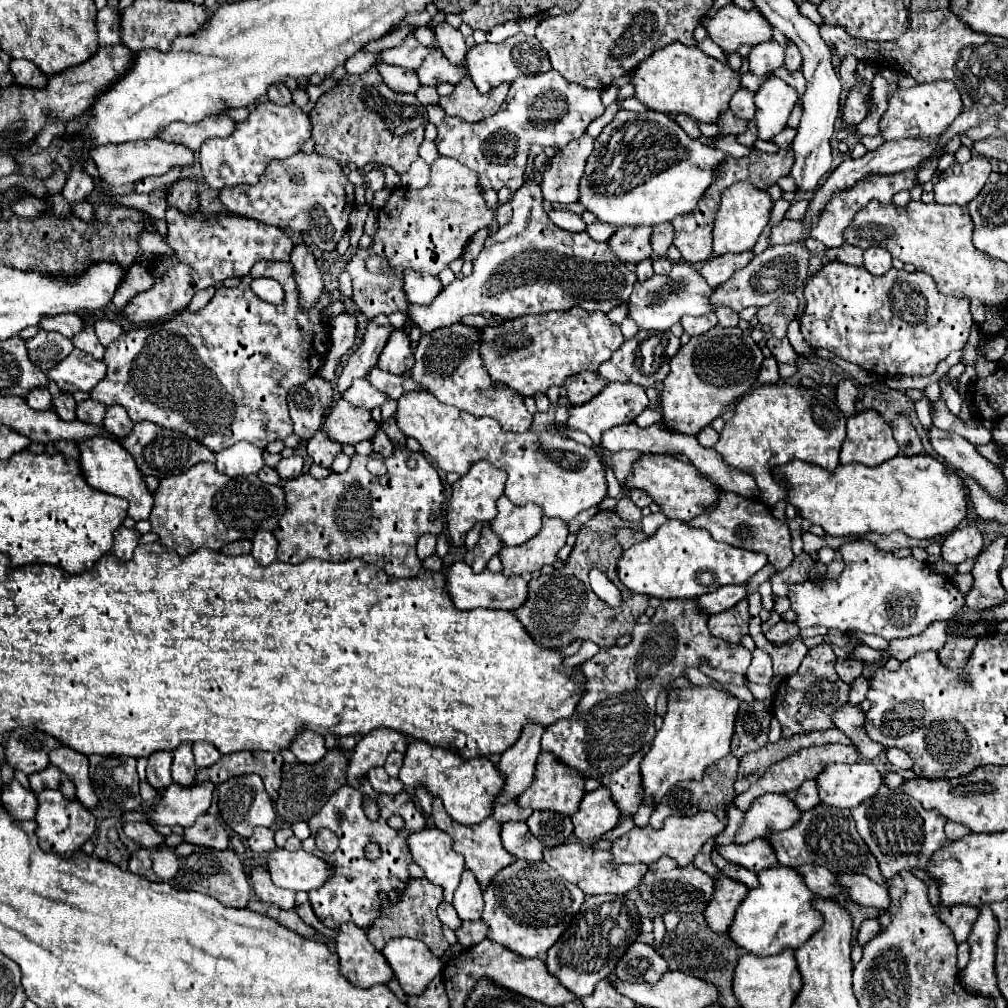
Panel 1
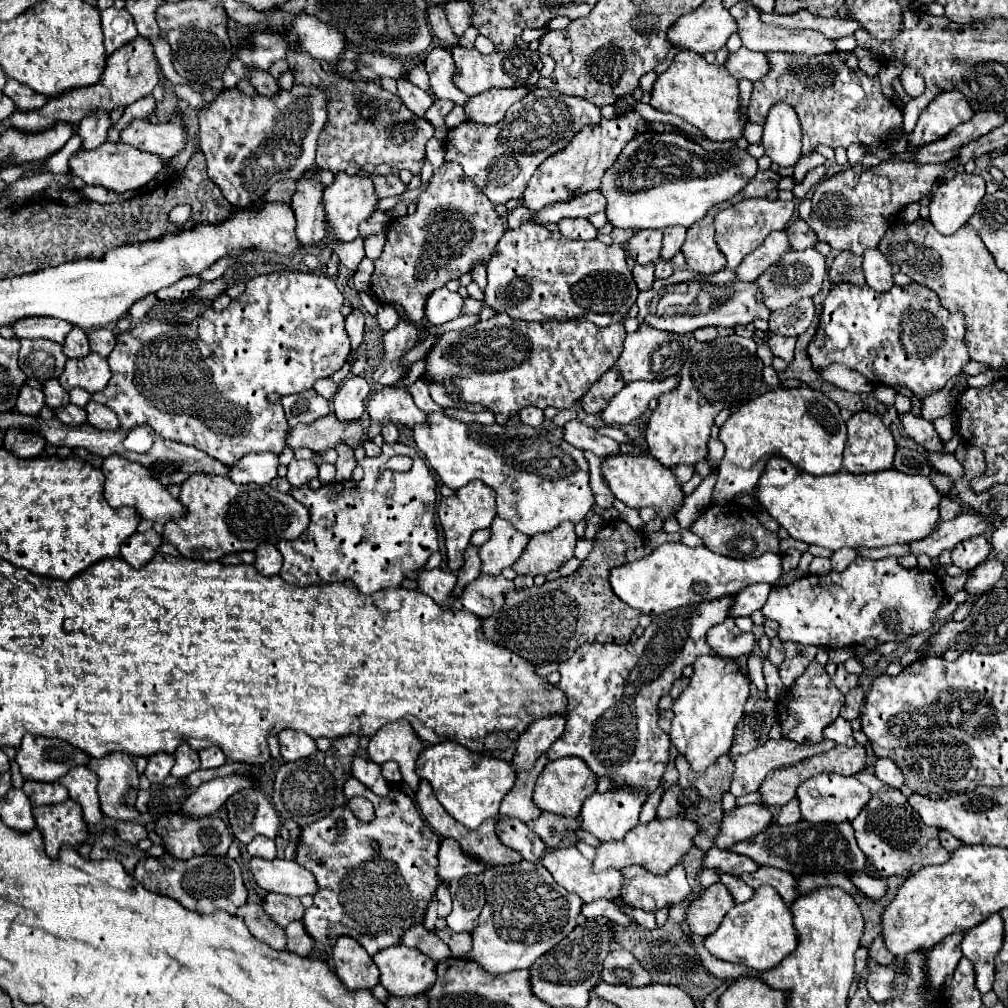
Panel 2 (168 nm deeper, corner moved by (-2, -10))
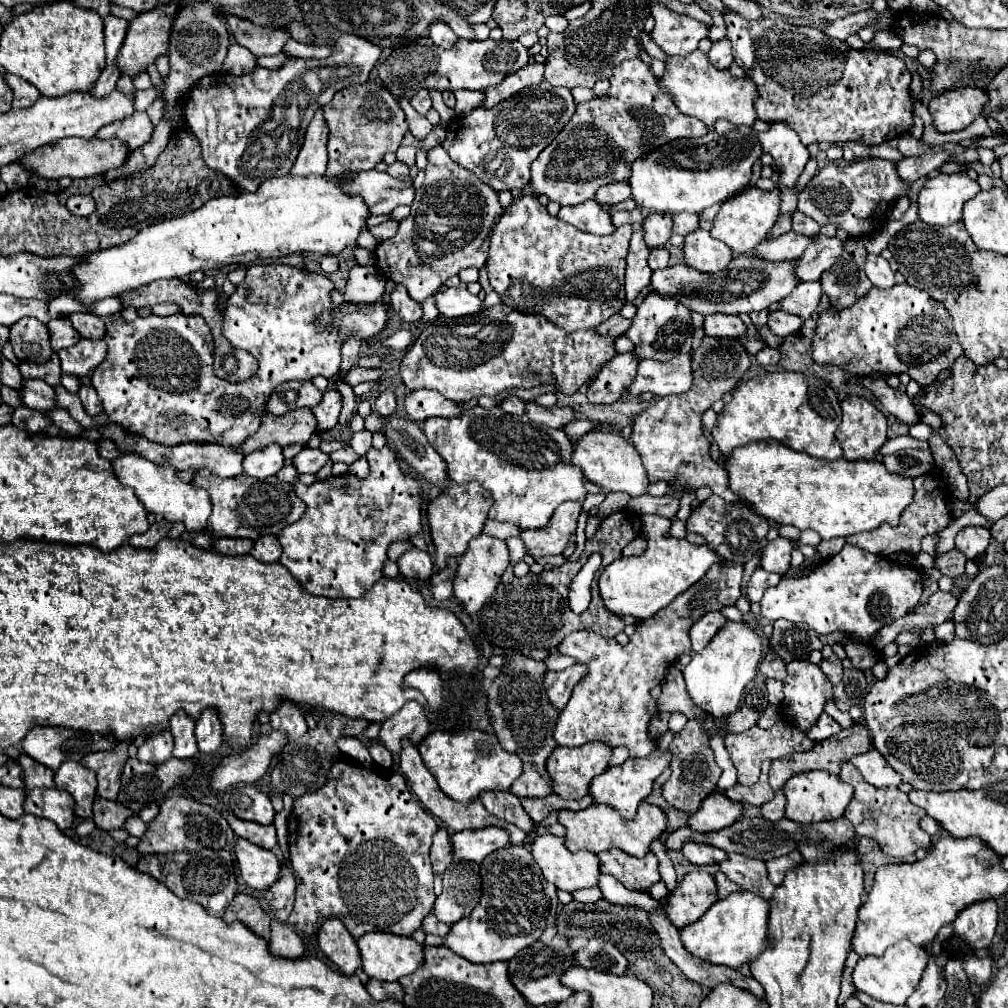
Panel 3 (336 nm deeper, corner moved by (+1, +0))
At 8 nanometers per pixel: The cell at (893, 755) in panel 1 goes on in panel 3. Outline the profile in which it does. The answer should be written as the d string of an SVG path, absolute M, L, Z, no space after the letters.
M871 748L865 754L859 754L857 758L851 758L851 762L859 768L863 778L877 788L887 788L887 786L899 786L901 784L901 774L895 772L887 764L885 756L881 756L875 748Z

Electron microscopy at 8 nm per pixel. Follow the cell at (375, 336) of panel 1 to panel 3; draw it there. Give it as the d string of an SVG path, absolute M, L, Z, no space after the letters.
M327 390L323 394L321 404L311 408L317 422L319 422L319 432L325 432L325 430L331 430L337 426L341 404L343 404L343 396L337 390Z

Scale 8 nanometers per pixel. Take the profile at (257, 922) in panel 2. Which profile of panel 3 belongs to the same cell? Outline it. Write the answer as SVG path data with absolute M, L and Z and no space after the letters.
M237 894L225 916L223 916L225 922L233 922L233 920L241 920L243 924L247 924L257 936L261 938L269 938L269 930L271 930L271 916L259 906L259 902L249 896L249 894Z

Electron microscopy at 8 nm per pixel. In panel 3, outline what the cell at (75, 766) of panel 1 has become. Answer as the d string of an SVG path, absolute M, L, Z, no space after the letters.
M67 760L55 772L55 786L75 798L75 814L79 818L91 818L93 802L97 798L97 780L93 770L79 762Z

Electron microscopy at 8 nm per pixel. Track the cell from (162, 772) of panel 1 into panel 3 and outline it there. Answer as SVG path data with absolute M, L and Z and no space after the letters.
M163 730L159 734L151 734L143 746L139 746L139 754L137 758L141 762L149 762L149 764L159 764L165 762L173 752L173 736L169 734L169 730Z

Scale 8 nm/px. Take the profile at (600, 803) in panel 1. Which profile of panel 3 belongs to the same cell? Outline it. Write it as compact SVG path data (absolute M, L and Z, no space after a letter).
M661 750L657 754L651 754L649 758L631 758L625 764L613 766L613 768L605 770L603 774L599 774L597 778L593 778L589 796L593 798L595 804L605 804L605 806L617 810L621 814L621 818L631 820L631 818L635 818L637 806L651 794L655 778L669 766L669 762L671 762L671 754L661 752Z

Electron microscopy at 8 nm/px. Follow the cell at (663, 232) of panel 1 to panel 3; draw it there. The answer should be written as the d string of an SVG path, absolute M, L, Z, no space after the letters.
M673 214L673 234L689 234L691 230L695 230L699 224L699 216L697 214Z

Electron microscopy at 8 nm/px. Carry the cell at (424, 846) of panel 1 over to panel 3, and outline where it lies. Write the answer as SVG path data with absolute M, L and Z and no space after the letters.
M491 826L481 830L455 832L451 836L451 848L453 848L453 856L459 860L483 862L485 856L503 848L507 840L509 840L509 834L505 830Z

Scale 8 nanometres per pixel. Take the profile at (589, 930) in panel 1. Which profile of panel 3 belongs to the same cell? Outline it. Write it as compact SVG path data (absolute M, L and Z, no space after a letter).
M555 934L555 938L549 944L535 942L533 946L527 946L525 950L521 950L521 954L517 954L517 958L511 958L509 960L509 978L517 986L517 990L521 990L521 994L525 996L525 1000L529 1004L563 1002L573 994L573 990L569 990L567 986L561 984L561 976L565 970L569 970L573 966L577 966L577 962L575 962L573 950L569 946L569 936Z

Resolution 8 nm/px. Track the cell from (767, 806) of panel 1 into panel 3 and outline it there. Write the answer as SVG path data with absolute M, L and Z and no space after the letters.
M713 792L709 798L705 798L701 810L689 816L689 826L701 834L715 832L737 822L737 818L743 816L743 810L743 804L729 800L723 792Z

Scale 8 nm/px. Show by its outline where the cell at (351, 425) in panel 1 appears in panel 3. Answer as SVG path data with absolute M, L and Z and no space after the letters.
M297 408L283 416L275 416L267 412L265 418L261 420L263 420L261 430L257 430L257 434L253 434L253 438L249 438L245 446L241 446L245 454L253 450L261 450L263 446L269 446L269 444L279 444L279 446L303 444L305 446L309 438L317 434L317 420L309 408Z

